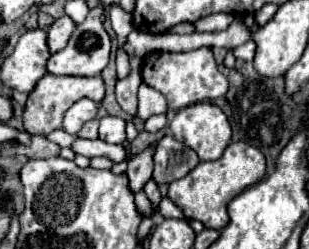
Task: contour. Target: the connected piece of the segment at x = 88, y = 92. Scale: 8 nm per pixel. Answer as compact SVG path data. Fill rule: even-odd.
M45 75L33 89L33 93L27 99L25 111L23 111L23 123L25 131L31 135L47 135L53 129L61 129L65 111L79 99L89 97L95 103L103 103L105 97L105 83L101 75L97 77L67 77L67 75Z

